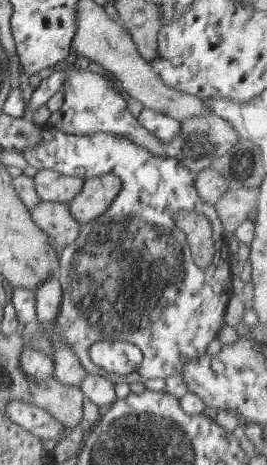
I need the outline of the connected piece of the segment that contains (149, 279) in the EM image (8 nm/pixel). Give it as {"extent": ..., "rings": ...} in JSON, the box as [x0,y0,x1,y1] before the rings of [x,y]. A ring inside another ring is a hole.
{"extent":[22,123,235,382],"rings":[[[45,123],[43,126],[43,132],[41,133],[41,142],[35,146],[25,147],[22,151],[24,159],[28,162],[30,167],[35,167],[38,170],[54,170],[62,175],[68,175],[70,177],[81,177],[84,180],[92,177],[98,177],[106,173],[114,173],[121,179],[121,190],[115,197],[115,200],[109,205],[109,208],[101,216],[96,217],[92,221],[81,224],[80,237],[72,244],[72,247],[66,246],[60,251],[59,258],[59,282],[61,283],[62,299],[60,302],[59,312],[55,319],[54,325],[42,325],[38,324],[42,333],[46,335],[48,341],[53,341],[57,337],[61,337],[69,348],[73,351],[74,355],[80,360],[80,363],[84,366],[86,373],[96,374],[99,371],[99,367],[90,359],[89,347],[100,339],[106,339],[108,341],[123,340],[132,342],[137,345],[143,353],[142,363],[138,366],[138,369],[132,374],[127,376],[128,381],[140,381],[145,382],[148,379],[156,379],[156,377],[167,378],[181,374],[184,369],[183,365],[187,364],[189,359],[195,359],[202,357],[205,354],[205,350],[217,338],[220,329],[225,324],[225,309],[227,308],[228,300],[232,288],[235,284],[235,278],[231,272],[231,255],[229,253],[229,244],[226,240],[226,233],[223,230],[222,223],[218,213],[216,213],[214,204],[207,205],[203,199],[198,195],[195,188],[195,173],[190,171],[185,165],[180,165],[180,161],[176,158],[168,158],[166,156],[157,156],[150,153],[146,148],[139,146],[136,142],[124,137],[120,134],[110,134],[107,132],[96,132],[88,135],[71,134],[65,131],[48,126]],[[179,211],[195,211],[196,213],[205,213],[208,221],[210,221],[213,229],[213,244],[215,247],[214,258],[211,265],[206,269],[198,268],[193,264],[194,261],[189,249],[189,243],[185,233],[179,229],[175,224],[173,215]]]}

